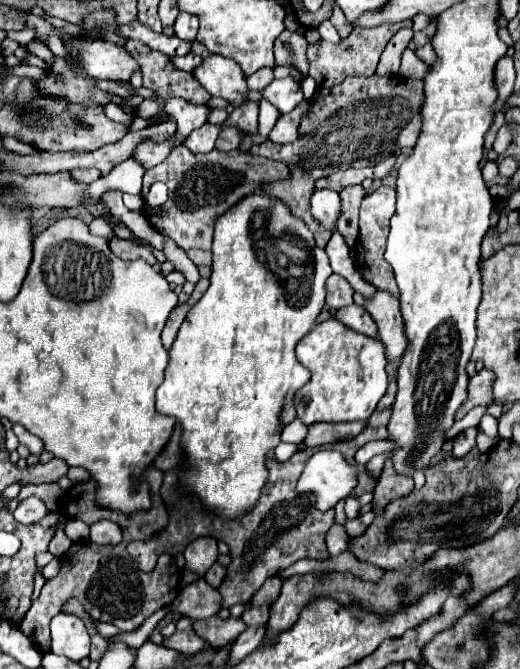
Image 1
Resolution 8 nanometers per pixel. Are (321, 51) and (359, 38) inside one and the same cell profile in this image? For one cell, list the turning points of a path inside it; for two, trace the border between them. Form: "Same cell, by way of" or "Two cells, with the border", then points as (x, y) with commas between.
Same cell, by way of (343, 45)

